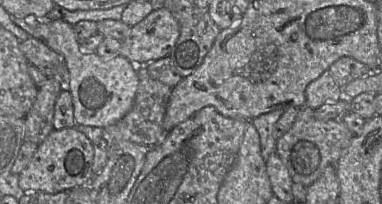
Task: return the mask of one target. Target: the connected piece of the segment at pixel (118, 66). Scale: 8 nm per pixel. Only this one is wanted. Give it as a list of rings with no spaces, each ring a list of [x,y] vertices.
[[[63,20],[47,21],[47,24],[49,35],[45,42],[65,60],[65,88],[72,96],[76,124],[104,128],[124,117],[134,103],[139,83],[139,66],[120,54],[111,59],[104,59],[96,52],[85,52],[80,47],[74,27]]]

